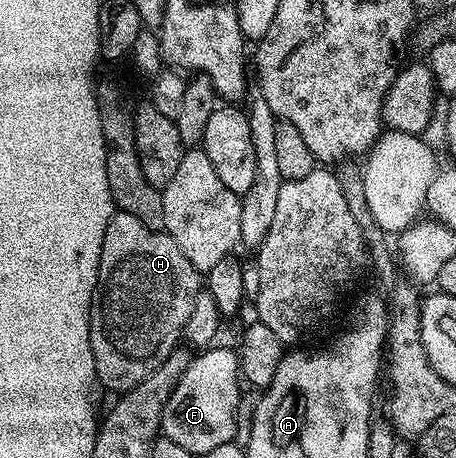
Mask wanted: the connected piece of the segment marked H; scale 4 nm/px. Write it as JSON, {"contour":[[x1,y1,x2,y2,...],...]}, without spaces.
{"contour":[[115,211,104,230,98,285,90,304,90,341,98,371,98,384,111,388,114,394,121,394,148,378,148,374,152,374,152,370,156,370,156,366,160,366,160,362,164,362,164,358,168,358,168,354,179,347,199,291,198,269,188,262,188,258,184,258,184,250,176,246,165,230,149,228,140,222,140,218]]}

